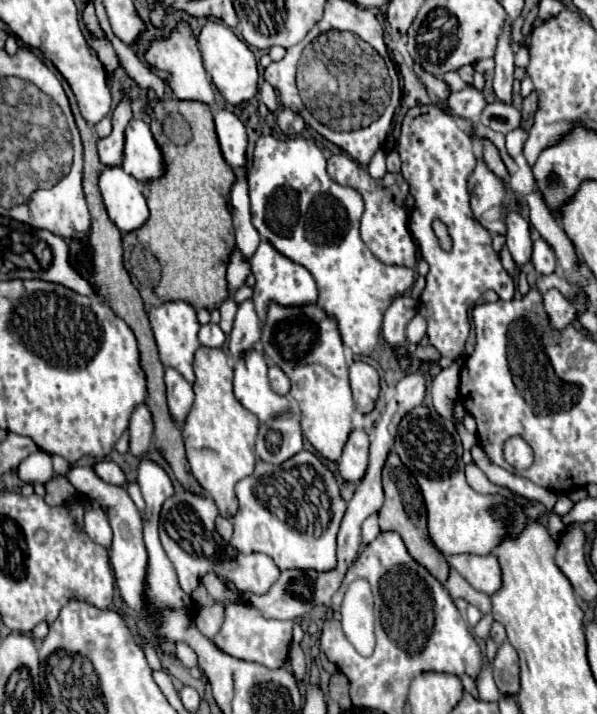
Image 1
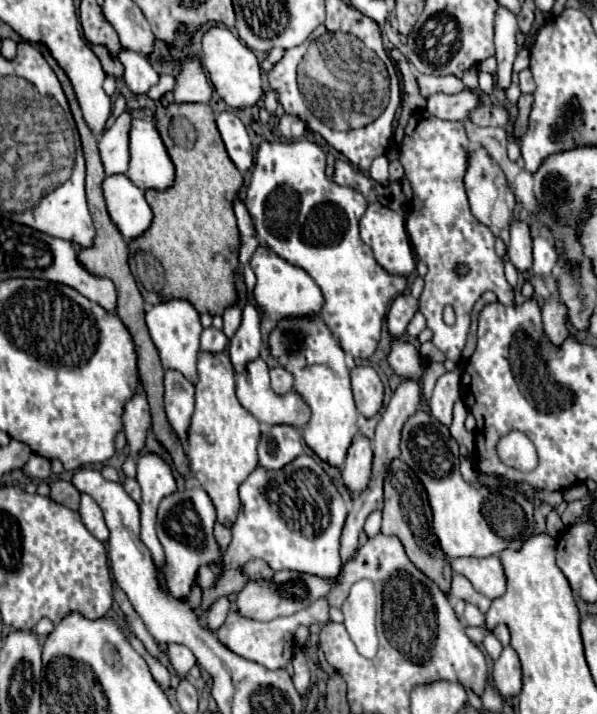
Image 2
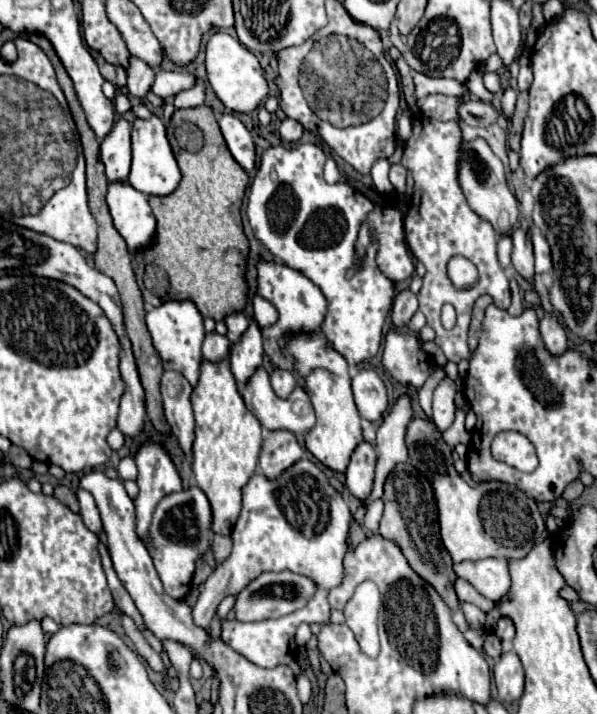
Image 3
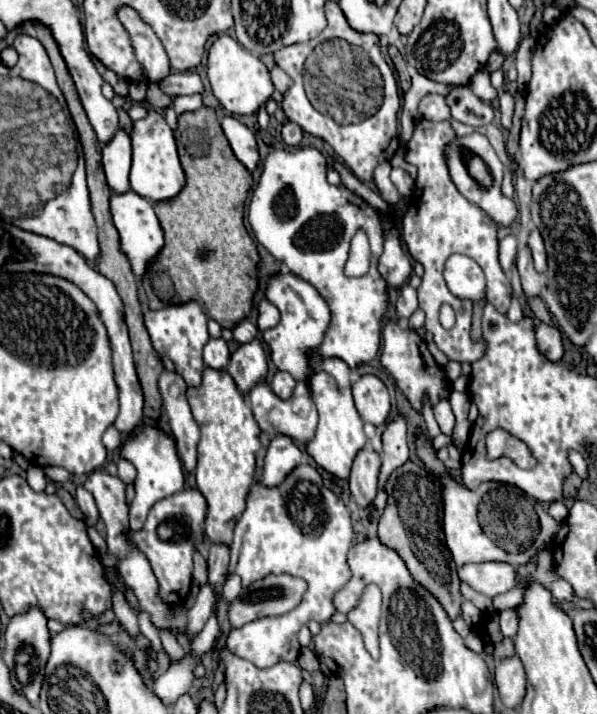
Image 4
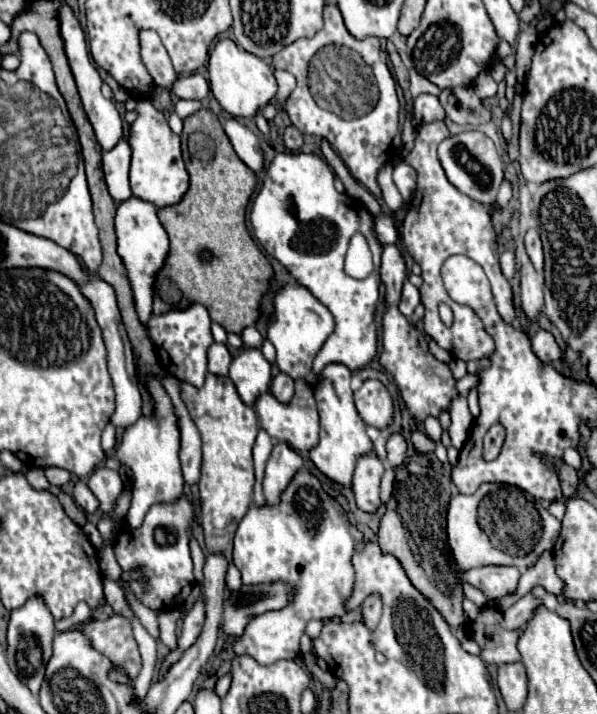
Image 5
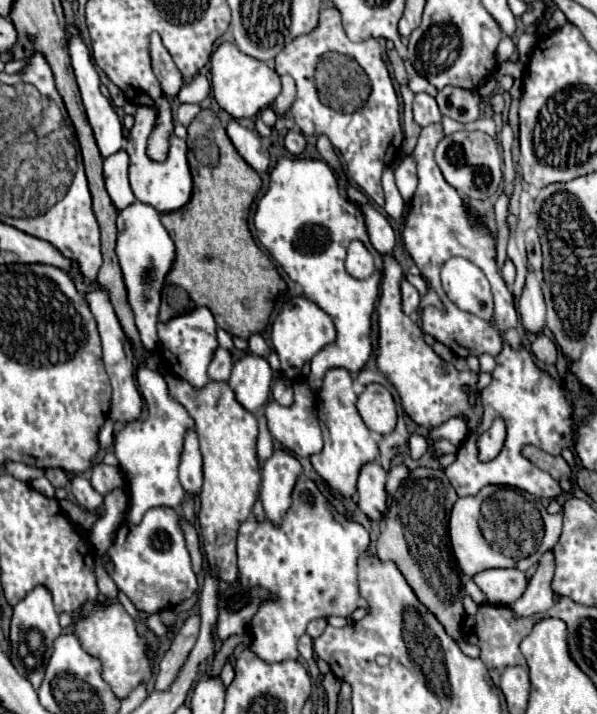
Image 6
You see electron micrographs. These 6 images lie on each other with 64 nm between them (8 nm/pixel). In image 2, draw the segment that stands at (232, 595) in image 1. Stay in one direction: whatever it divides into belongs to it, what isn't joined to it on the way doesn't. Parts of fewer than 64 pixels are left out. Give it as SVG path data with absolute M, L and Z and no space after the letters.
M208 566L200 568L198 578L196 578L196 584L198 584L202 590L210 590L210 588L216 584L216 576L214 576L214 572L212 572Z

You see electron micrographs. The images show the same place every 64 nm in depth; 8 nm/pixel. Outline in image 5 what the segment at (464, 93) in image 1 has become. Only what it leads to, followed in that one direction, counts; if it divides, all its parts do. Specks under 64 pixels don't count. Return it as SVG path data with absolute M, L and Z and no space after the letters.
M422 94L416 98L414 116L418 122L436 122L436 120L446 118L438 96L432 96L432 94Z

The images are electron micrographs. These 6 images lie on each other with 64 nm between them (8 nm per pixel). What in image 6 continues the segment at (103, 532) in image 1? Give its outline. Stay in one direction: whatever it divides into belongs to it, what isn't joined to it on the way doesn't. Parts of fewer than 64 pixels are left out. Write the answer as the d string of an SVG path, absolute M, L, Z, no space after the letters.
M72 476L70 482L72 482L72 494L82 508L86 508L88 512L96 512L102 506L104 498L90 486L90 482L84 476Z

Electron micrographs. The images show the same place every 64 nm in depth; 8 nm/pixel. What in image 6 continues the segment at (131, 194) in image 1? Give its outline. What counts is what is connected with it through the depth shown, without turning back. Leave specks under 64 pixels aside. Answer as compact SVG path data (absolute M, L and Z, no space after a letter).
M134 202L118 212L118 246L116 254L124 272L124 282L128 290L128 302L136 316L136 326L140 330L142 342L148 350L156 348L156 322L158 322L158 304L160 304L160 288L164 284L164 276L172 266L174 244L168 236L166 228L160 222L160 212L148 204Z

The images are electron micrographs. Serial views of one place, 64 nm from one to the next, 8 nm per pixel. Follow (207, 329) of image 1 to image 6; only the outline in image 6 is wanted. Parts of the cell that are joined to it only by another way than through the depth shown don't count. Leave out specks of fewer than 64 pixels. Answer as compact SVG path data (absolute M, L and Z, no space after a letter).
M216 348L214 358L208 366L208 376L210 380L228 380L230 378L230 370L232 370L232 356L228 350L224 348Z

